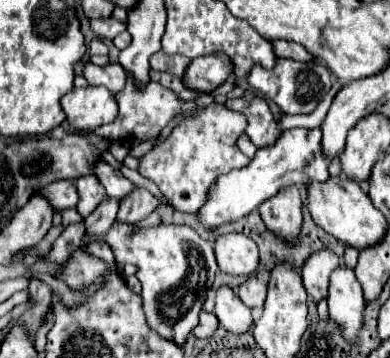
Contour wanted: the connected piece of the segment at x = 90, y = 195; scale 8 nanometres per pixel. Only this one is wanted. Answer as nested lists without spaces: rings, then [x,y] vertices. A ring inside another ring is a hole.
[[[93,174],[91,176],[81,176],[79,180],[75,180],[75,188],[79,188],[77,210],[83,218],[87,218],[97,208],[97,204],[107,198],[103,186],[99,184],[99,180]]]

